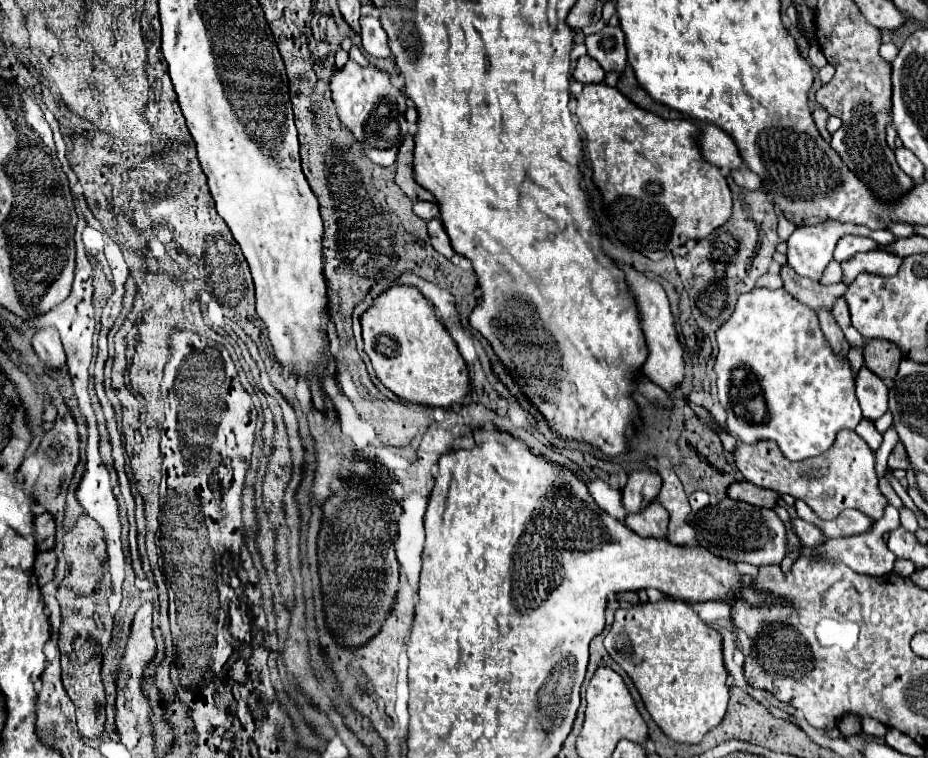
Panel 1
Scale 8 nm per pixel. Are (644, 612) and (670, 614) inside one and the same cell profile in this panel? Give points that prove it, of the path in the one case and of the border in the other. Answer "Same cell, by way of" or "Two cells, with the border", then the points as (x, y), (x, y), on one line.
Same cell, by way of (659, 606)

